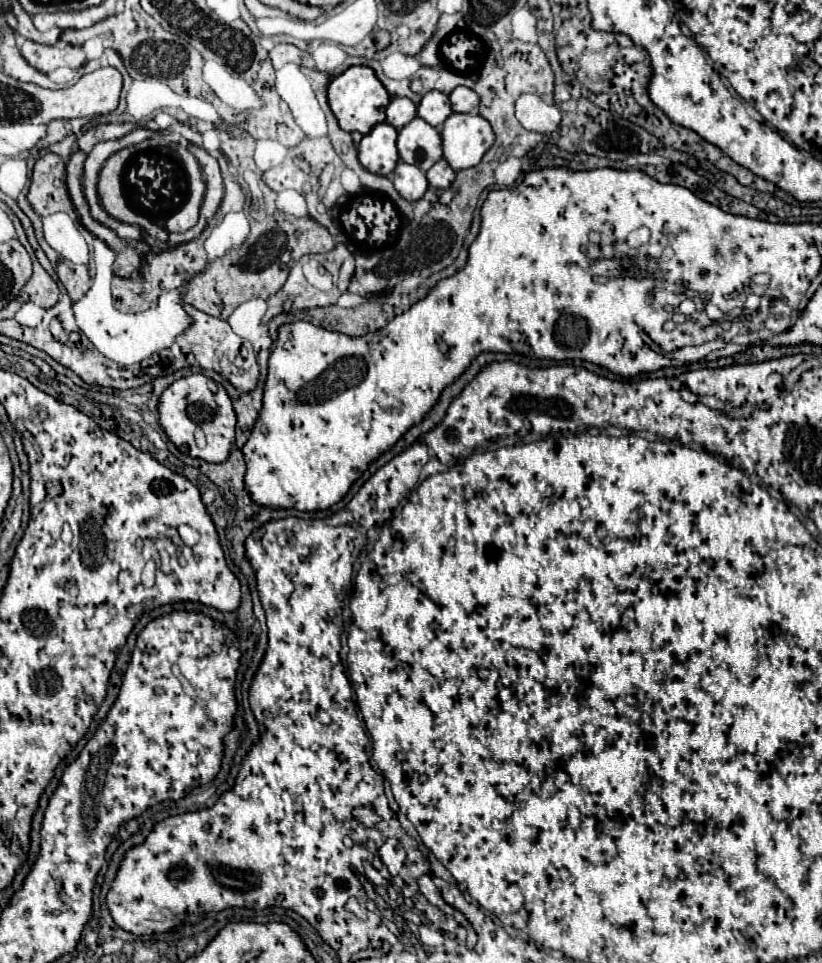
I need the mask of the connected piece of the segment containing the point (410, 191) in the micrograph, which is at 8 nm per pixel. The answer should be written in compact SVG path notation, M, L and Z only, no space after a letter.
M401 161L397 163L395 171L391 173L391 181L393 181L395 189L401 193L401 197L405 197L407 201L421 199L429 187L427 177L419 167L413 167L413 165L401 163Z

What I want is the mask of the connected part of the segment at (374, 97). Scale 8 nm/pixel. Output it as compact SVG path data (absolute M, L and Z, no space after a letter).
M349 67L345 73L335 77L329 85L329 107L335 113L341 129L345 131L359 131L367 135L377 123L385 121L385 109L389 105L389 93L385 91L385 85L377 79L375 71L371 67Z

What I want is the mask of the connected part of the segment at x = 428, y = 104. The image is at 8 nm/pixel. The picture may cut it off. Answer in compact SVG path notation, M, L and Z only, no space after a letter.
M429 91L417 107L417 115L433 127L441 127L451 113L453 113L453 109L451 109L449 97L441 91Z

